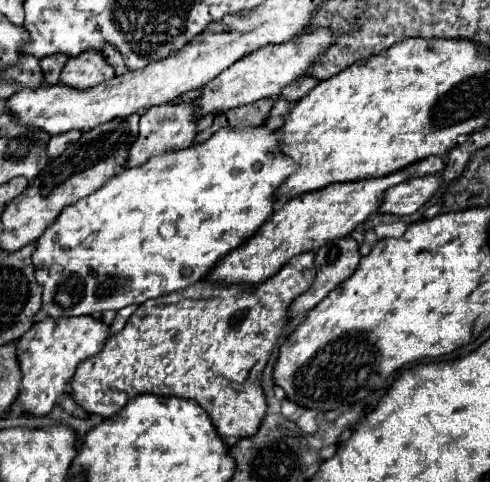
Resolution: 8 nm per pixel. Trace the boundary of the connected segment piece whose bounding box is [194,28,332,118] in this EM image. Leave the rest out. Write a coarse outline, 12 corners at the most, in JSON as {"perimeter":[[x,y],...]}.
{"perimeter":[[320,28],[234,62],[194,100],[200,118],[276,98],[332,44]]}

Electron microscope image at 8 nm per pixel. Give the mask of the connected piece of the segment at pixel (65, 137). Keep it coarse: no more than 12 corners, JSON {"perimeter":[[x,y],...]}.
{"perimeter":[[80,130],[52,136],[48,142],[48,160],[58,158],[80,138]]}

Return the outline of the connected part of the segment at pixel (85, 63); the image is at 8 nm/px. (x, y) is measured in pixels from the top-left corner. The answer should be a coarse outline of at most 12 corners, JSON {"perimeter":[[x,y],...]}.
{"perimeter":[[88,50],[66,62],[60,84],[88,90],[110,78],[114,68]]}

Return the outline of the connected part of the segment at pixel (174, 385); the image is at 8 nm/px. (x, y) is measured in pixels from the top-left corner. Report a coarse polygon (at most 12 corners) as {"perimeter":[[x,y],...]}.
{"perimeter":[[314,280],[148,300],[80,362],[72,398],[112,418],[190,398],[222,438],[256,434],[258,374]]}

